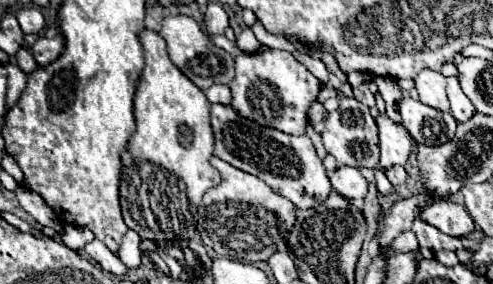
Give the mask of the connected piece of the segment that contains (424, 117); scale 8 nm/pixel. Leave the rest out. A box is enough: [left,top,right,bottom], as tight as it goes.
[398,98,458,146]

